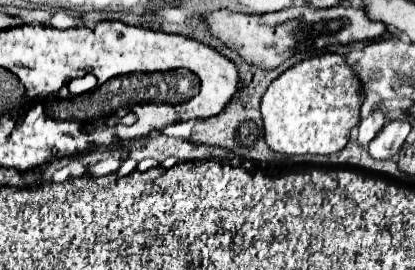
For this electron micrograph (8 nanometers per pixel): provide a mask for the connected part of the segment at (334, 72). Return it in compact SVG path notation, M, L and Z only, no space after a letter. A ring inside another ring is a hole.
M321 54L295 64L285 70L265 92L261 100L261 118L265 130L265 142L273 152L281 154L333 154L345 148L349 142L351 128L359 124L359 108L363 104L363 94L355 86L355 74L347 66L345 58L339 54Z

